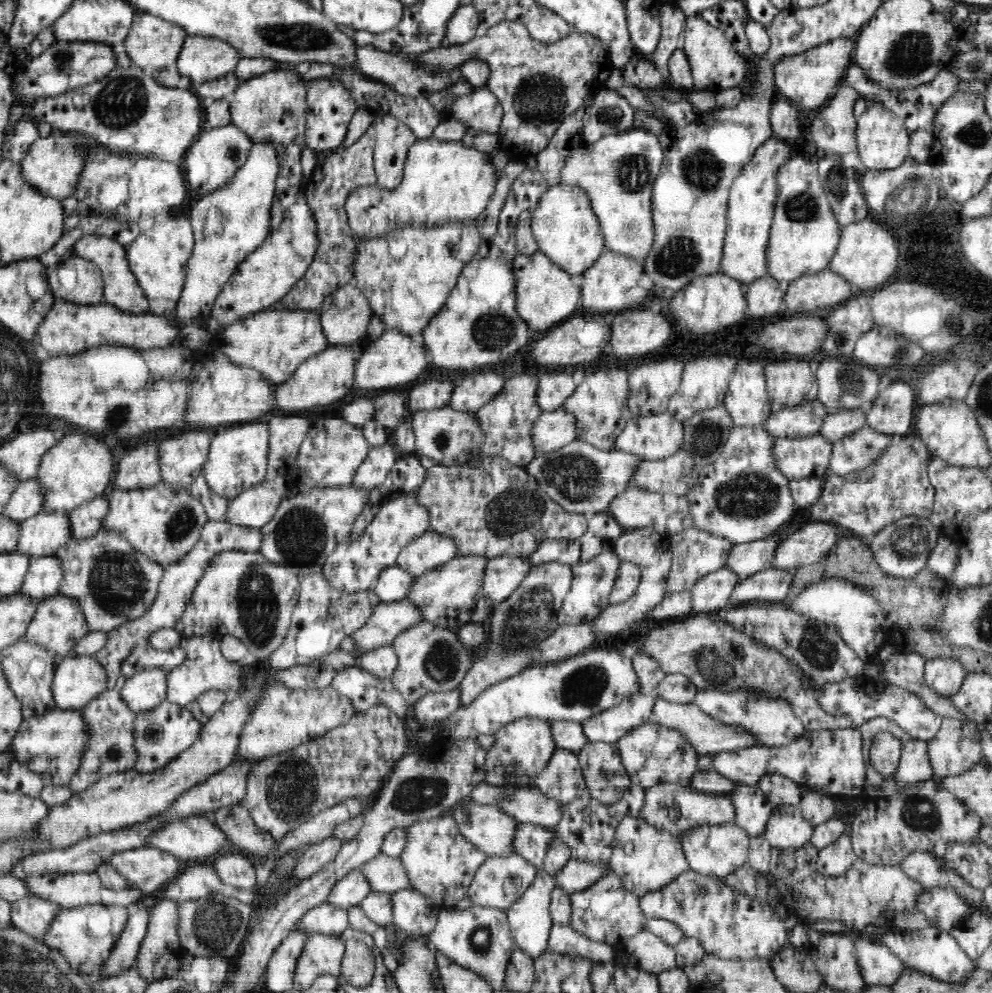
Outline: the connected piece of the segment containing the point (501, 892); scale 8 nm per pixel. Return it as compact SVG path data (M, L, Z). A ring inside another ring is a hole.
M520 855L487 857L480 868L477 868L468 888L467 896L470 897L470 901L474 905L507 909L525 894L536 878L538 870L538 866L529 863Z

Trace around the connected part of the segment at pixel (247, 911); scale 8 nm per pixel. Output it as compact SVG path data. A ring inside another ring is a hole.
M214 893L199 900L181 902L177 905L177 934L185 953L200 957L234 958L240 944L248 934L252 907L235 897Z

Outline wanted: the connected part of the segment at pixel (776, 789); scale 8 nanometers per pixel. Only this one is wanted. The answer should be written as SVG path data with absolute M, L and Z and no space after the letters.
M766 773L759 778L756 784L774 805L800 804L801 794L805 789L779 773Z

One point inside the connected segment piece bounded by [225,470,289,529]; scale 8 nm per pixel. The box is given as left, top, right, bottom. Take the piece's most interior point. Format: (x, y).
(254, 507)

